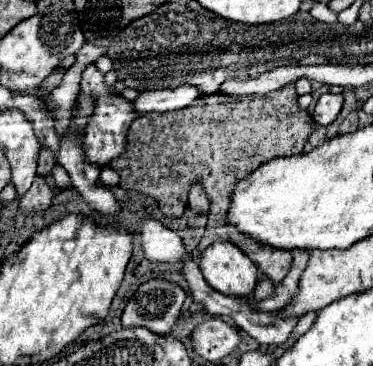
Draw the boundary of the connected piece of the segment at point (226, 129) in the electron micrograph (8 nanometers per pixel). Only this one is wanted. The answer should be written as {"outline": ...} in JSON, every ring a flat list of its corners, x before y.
{"outline":[[290,83,264,97,232,97,216,93,200,97,178,111,146,113,132,121,128,147,120,157,110,161,110,167,118,171,122,189,146,193,154,197,158,205,160,201,186,201,190,183,202,179,212,205,198,251,202,253,214,241,230,241,238,245,274,285,278,285,290,271,292,253,258,245,240,235,224,223,224,213,230,205,228,195,236,181,244,179,252,169,272,157,302,153,302,147,314,129,314,121,308,111,298,109,296,99,296,87]]}

